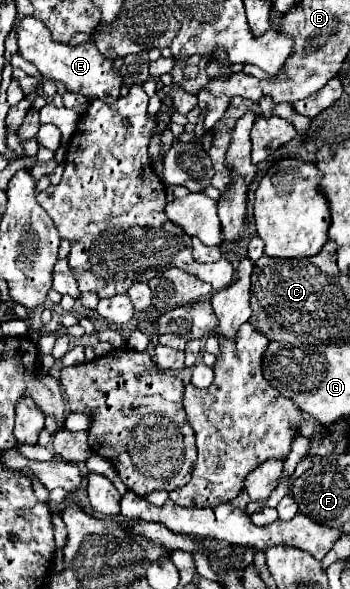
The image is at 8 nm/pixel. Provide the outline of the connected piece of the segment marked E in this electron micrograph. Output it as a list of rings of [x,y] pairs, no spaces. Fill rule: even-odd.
[[[33,16],[21,18],[21,22],[17,26],[17,42],[19,42],[19,54],[25,60],[33,62],[45,78],[63,82],[69,92],[81,94],[85,98],[99,98],[105,104],[113,104],[119,98],[123,78],[121,78],[119,70],[113,66],[113,62],[109,58],[105,58],[93,42],[85,42],[81,46],[53,42],[47,26],[43,26],[43,22],[35,20]]]

